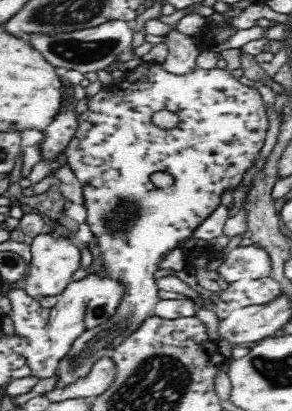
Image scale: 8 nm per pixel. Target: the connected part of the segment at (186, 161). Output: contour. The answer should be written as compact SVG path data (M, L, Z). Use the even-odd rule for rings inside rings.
M143 63L142 66L138 66L135 70L126 73L125 79L121 84L110 86L108 89L101 89L87 102L88 108L84 111L80 118L78 117L78 129L76 130L69 145L65 148L68 155L67 165L74 171L76 177L81 182L84 195L84 204L87 212L87 222L90 226L90 230L96 236L94 241L98 244L98 254L100 262L106 268L106 276L119 280L123 286L125 286L125 293L114 313L104 324L100 324L91 329L86 329L70 346L70 350L66 352L66 356L62 356L62 360L58 360L57 381L54 385L54 389L66 388L69 384L74 384L85 376L88 376L90 369L96 364L101 358L110 356L110 352L114 350L122 341L130 336L130 333L134 332L148 316L153 314L154 307L158 304L158 290L157 280L154 279L154 274L159 270L158 262L164 254L168 254L172 248L178 246L178 242L186 240L186 238L192 237L192 232L195 228L200 226L201 222L204 222L214 210L216 206L220 204L220 196L224 190L228 188L236 189L238 184L242 181L246 170L252 166L252 160L256 158L256 154L260 152L262 145L266 138L266 131L268 130L268 116L266 115L266 108L260 93L252 88L245 85L241 80L236 79L229 70L220 70L220 68L214 68L214 70L200 69L194 70L192 74L188 75L176 75L171 74L163 70L161 64L156 63ZM159 110L168 110L178 115L178 124L175 128L166 130L162 129L156 124L153 124L152 117L155 112ZM154 172L168 172L176 178L176 184L172 188L168 188L168 191L163 191L162 188L156 188L154 183L150 181L150 174Z

